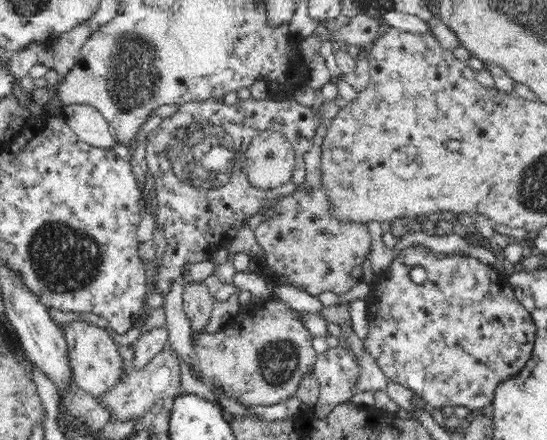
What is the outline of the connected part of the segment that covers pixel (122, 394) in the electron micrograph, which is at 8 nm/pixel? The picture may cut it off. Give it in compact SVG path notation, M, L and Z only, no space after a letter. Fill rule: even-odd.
M166 346L161 352L158 352L145 366L131 368L125 374L123 380L110 390L105 397L99 398L105 404L108 404L113 411L115 419L126 420L140 418L150 408L153 408L159 400L172 401L178 396L185 394L181 386L181 363L179 355L171 346Z

